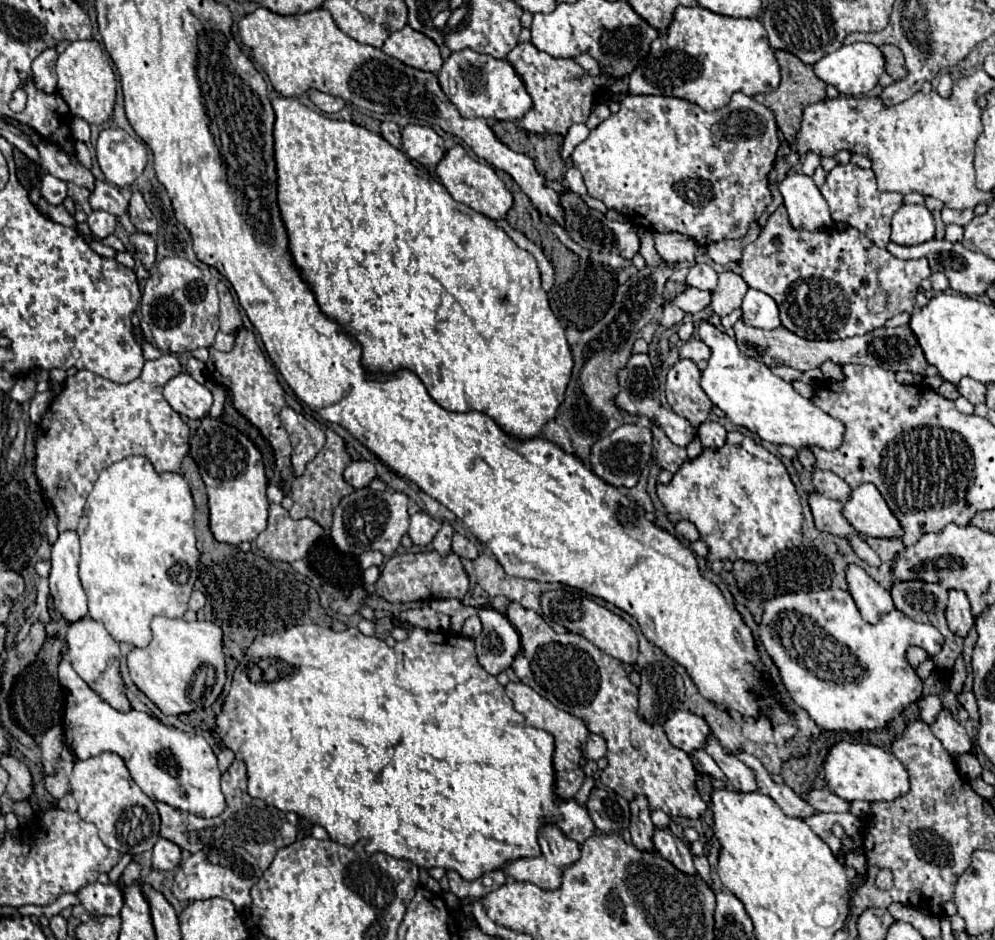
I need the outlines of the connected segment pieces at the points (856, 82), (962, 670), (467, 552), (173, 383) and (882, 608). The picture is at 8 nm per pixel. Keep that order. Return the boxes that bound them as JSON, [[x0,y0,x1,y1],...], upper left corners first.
[[812,42,884,96],[952,656,966,692],[452,534,478,560],[164,374,212,420],[846,566,894,624]]

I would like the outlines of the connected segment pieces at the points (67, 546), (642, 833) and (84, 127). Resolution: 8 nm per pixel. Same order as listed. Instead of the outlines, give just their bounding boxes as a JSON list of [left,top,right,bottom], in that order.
[[50,530,88,624],[630,796,654,852],[72,117,90,142]]

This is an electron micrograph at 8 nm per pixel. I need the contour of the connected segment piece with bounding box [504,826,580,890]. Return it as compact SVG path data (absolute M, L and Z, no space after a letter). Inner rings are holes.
M544 826L538 834L542 856L520 858L504 866L506 876L516 882L530 882L542 890L554 890L562 884L562 868L580 858L580 848L568 840L556 826Z

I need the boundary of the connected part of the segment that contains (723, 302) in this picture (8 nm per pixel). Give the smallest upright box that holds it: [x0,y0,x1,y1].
[710,272,748,316]

